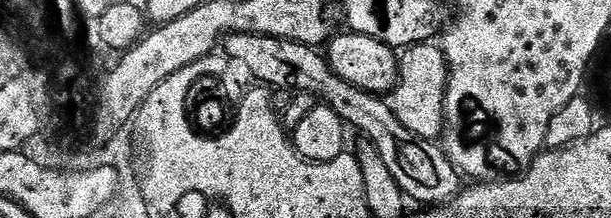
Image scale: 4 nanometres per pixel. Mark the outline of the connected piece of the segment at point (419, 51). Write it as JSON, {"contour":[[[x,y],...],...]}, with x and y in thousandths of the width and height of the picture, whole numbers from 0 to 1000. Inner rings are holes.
{"contour":[[[710,197],[673,206],[669,225],[656,229],[651,284],[651,385],[643,427],[637,431],[638,505],[681,619],[710,638],[723,606],[723,514],[730,450],[730,367],[736,321],[730,294],[730,257],[722,220]]]}

